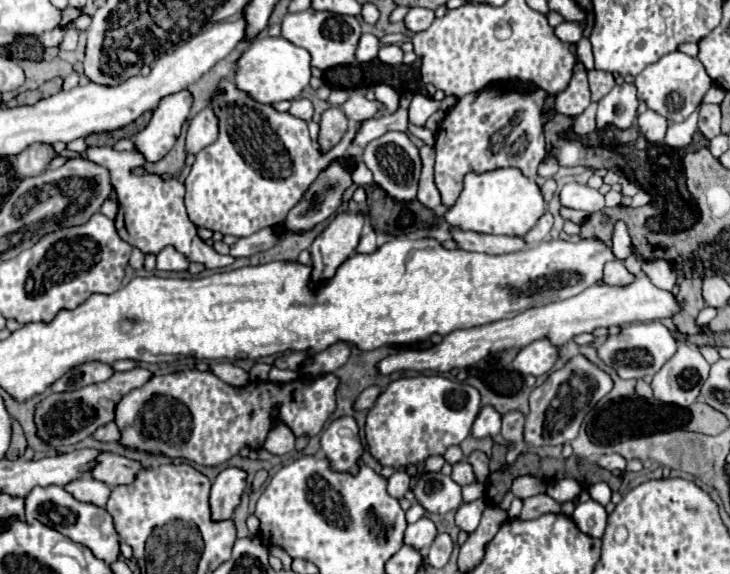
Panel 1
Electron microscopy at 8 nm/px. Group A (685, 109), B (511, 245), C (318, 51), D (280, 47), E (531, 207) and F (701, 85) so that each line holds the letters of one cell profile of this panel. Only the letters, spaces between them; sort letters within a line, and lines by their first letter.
A F
B
C
D
E

